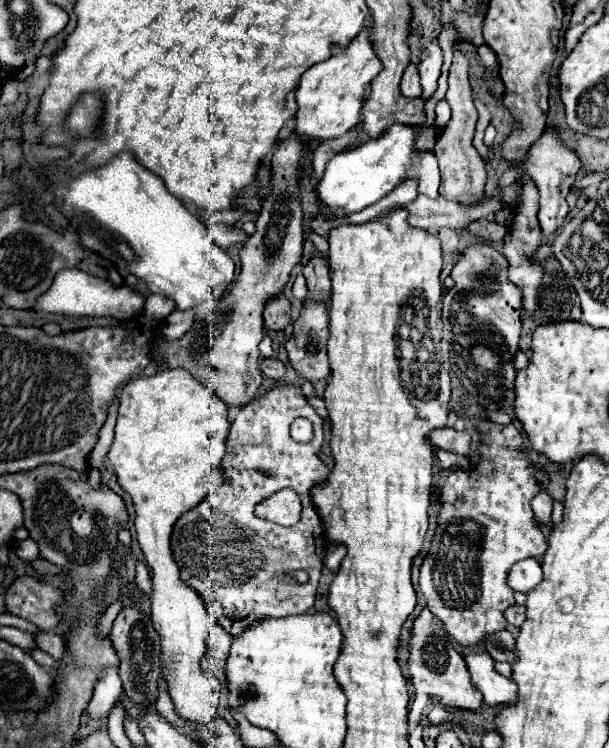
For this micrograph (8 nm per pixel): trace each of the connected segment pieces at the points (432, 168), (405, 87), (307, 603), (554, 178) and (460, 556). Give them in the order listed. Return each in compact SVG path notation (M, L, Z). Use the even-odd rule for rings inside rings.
M441 100L435 108L435 120L431 126L409 126L409 124L391 124L383 130L383 134L375 140L367 140L365 144L359 144L351 150L345 150L337 156L333 156L327 164L327 170L317 184L315 192L319 200L323 202L323 216L345 216L351 212L359 212L365 206L371 206L385 198L391 190L395 190L405 180L417 180L419 194L437 198L439 196L439 182L441 172L435 160L433 152L423 152L417 148L417 138L423 130L433 130L437 136L443 126L451 120L449 104Z
M417 64L407 66L407 72L403 74L401 80L401 92L407 98L417 98L421 96L421 82L419 82L419 72L417 72Z
M277 384L273 386L267 394L251 400L241 408L237 418L231 424L231 436L229 436L229 456L223 460L223 470L227 474L227 482L215 490L213 494L205 496L195 508L187 510L173 526L171 534L171 552L173 558L181 570L181 580L197 590L201 598L205 600L207 610L213 614L215 622L223 626L231 636L237 636L243 632L243 628L251 626L255 620L263 620L267 616L291 616L291 614L303 614L313 606L315 592L317 592L317 582L323 572L323 558L327 554L327 538L325 538L325 528L323 522L311 502L311 490L325 482L329 476L327 466L321 462L317 456L321 444L323 444L323 420L319 414L309 406L305 394L301 392L301 386L285 386ZM295 418L307 418L313 422L315 438L309 444L299 444L291 438L291 422ZM279 488L291 488L299 494L303 510L301 510L301 520L295 526L279 526L267 520L261 520L253 514L253 508L259 500L267 498L269 494L277 492ZM285 544L311 544L311 552L307 552L305 558L301 558L301 568L309 572L309 582L307 584L293 584L289 580L289 562L293 554L285 548ZM249 560L251 566L255 566L259 572L249 574Z
M545 130L543 136L531 146L531 154L529 154L529 160L519 166L519 168L511 168L509 172L511 174L529 174L539 192L541 192L541 202L539 202L539 224L541 224L541 230L543 230L543 236L553 236L567 220L567 212L569 212L569 206L567 206L567 194L569 194L569 188L575 180L575 174L579 170L581 162L579 158L573 154L573 150L565 148L557 136L555 130Z
M489 422L483 424L483 432L485 436L480 439L479 446L481 462L473 466L469 480L465 472L455 470L441 488L443 508L439 514L439 528L433 536L427 558L421 564L419 576L419 588L427 598L427 606L431 606L431 612L445 624L455 642L465 648L477 648L487 640L487 636L505 630L507 620L503 612L515 604L515 590L507 584L511 566L529 556L541 558L547 550L545 536L539 530L539 524L535 524L531 512L531 500L541 492L541 484L533 474L531 460L521 454L521 434L512 424Z

